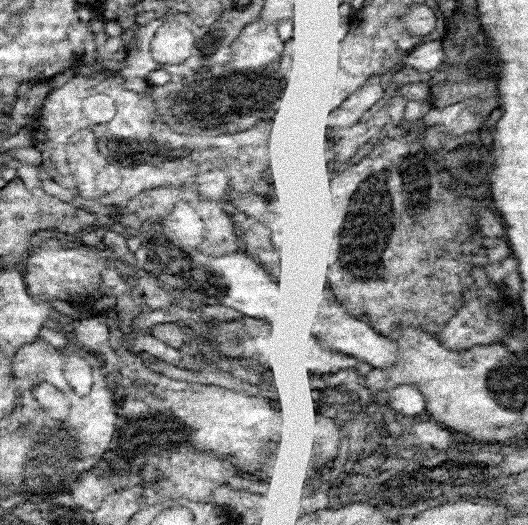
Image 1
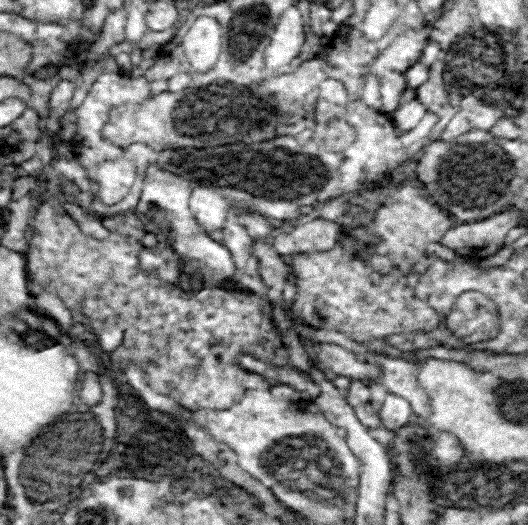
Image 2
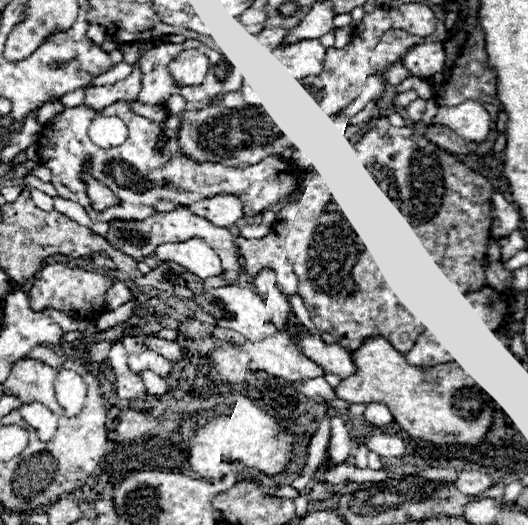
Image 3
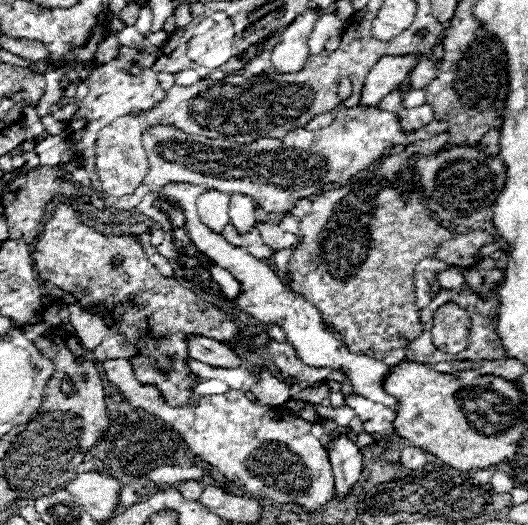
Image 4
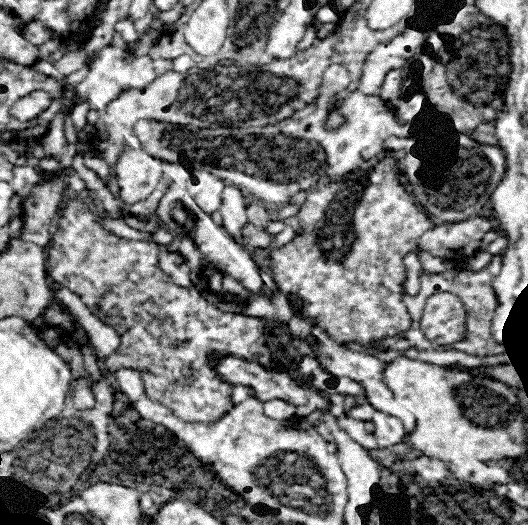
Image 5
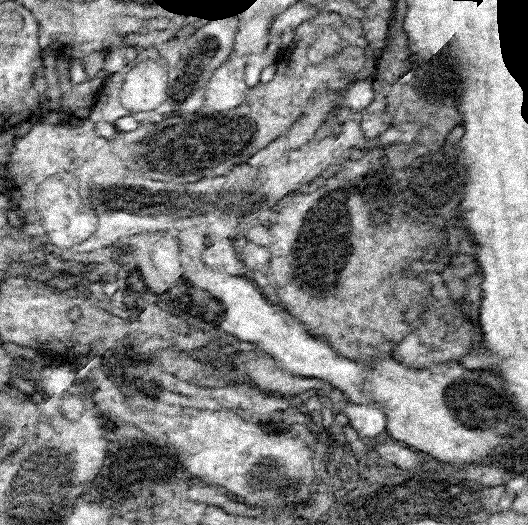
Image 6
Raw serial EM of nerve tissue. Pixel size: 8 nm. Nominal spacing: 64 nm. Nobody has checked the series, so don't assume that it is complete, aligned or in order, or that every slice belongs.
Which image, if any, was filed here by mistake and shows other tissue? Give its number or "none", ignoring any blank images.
none

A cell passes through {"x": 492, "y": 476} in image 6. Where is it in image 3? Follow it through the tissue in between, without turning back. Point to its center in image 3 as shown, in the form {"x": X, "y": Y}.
{"x": 472, "y": 483}

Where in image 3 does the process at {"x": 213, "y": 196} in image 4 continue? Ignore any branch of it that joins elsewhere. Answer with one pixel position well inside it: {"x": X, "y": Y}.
{"x": 198, "y": 256}

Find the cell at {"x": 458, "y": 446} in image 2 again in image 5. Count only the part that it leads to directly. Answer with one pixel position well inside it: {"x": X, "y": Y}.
{"x": 433, "y": 471}

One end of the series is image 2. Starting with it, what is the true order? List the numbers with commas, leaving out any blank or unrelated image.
2, 5, 4, 6, 1, 3

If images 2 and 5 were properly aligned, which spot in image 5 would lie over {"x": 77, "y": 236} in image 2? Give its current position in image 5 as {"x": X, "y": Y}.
{"x": 98, "y": 232}

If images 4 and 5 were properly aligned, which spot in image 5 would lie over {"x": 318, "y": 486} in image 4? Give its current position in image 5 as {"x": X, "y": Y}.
{"x": 328, "y": 497}

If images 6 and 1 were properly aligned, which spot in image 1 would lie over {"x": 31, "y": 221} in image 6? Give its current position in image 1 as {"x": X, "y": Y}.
{"x": 62, "y": 173}

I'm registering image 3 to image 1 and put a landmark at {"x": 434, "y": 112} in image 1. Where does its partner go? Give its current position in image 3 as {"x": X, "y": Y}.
{"x": 439, "y": 109}

